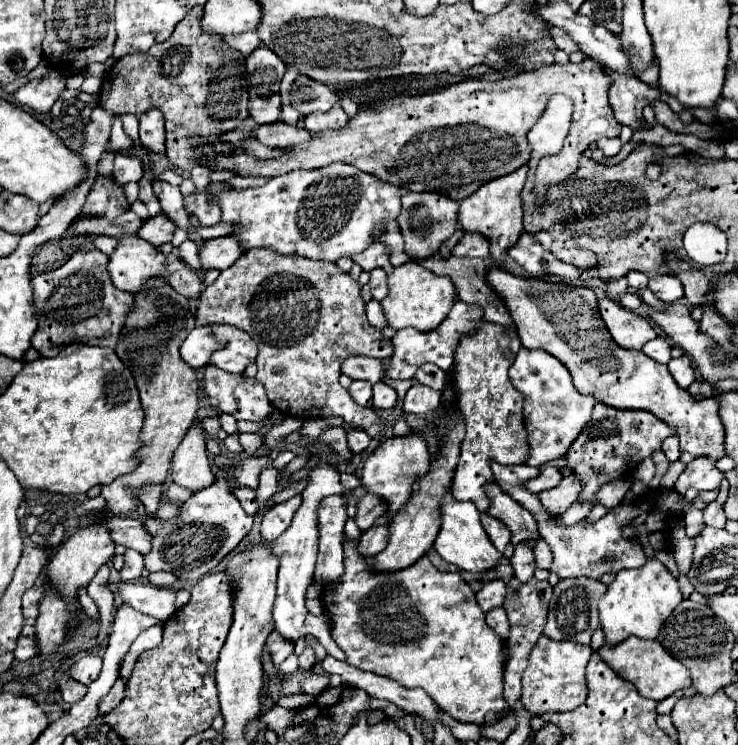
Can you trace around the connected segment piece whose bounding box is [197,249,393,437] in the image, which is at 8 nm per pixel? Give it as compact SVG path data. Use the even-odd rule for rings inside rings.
M251 249L243 253L229 269L221 271L217 281L201 293L197 305L197 327L209 323L229 323L251 335L251 339L259 345L259 355L255 361L259 371L255 379L263 383L267 399L279 413L301 419L339 415L345 419L345 423L361 427L371 437L377 437L385 431L385 421L373 409L357 405L349 391L339 385L339 367L347 357L365 355L371 351L371 357L385 359L393 353L391 341L385 339L379 329L367 323L365 303L359 291L359 283L351 279L349 273L339 271L335 263L311 261L299 255L285 257L269 249Z

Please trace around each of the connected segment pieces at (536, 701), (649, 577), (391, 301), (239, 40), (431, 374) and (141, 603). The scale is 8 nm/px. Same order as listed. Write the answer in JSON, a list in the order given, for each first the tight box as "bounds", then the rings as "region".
[{"bounds":[523,637,593,715],"region":[[[541,637],[529,655],[529,665],[523,673],[523,705],[531,715],[549,711],[573,711],[587,699],[585,667],[593,649],[573,641],[551,641]]]},{"bounds":[599,559,683,645],"region":[[[647,559],[647,563],[639,569],[621,569],[615,575],[615,581],[599,599],[599,617],[605,631],[605,641],[609,645],[617,645],[631,635],[641,639],[655,639],[665,619],[681,601],[683,597],[677,579],[667,571],[661,561]]]},{"bounds":[381,261,457,331],"region":[[[407,261],[405,265],[399,265],[393,269],[393,273],[387,275],[389,283],[389,295],[381,301],[383,313],[387,317],[387,325],[397,329],[413,327],[417,331],[431,331],[435,329],[451,311],[457,291],[449,277],[439,277],[433,271],[425,269],[417,261]]]},{"bounds":[223,31,261,57],"region":[[[245,31],[245,33],[231,35],[231,37],[223,37],[223,39],[225,39],[233,49],[241,51],[245,57],[247,57],[253,49],[257,49],[257,47],[261,45],[261,41],[259,41],[257,33],[253,33],[253,31]]]},{"bounds":[413,363,447,391],"region":[[[427,363],[427,365],[421,365],[417,369],[417,373],[415,373],[413,379],[419,381],[419,383],[423,383],[423,385],[427,385],[427,387],[431,387],[431,389],[441,391],[445,387],[445,377],[447,377],[447,373],[443,369],[439,369],[437,365]]]},{"bounds":[121,581,177,619],"region":[[[121,581],[121,601],[155,619],[169,619],[177,611],[173,589],[153,587],[145,583]]]}]

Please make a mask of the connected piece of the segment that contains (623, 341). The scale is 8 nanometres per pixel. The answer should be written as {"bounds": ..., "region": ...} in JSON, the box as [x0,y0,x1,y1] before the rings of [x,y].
{"bounds":[599,297,657,349],"region":[[[609,297],[599,299],[599,313],[613,341],[623,349],[641,349],[649,339],[657,337],[657,331],[645,317],[623,309]]]}

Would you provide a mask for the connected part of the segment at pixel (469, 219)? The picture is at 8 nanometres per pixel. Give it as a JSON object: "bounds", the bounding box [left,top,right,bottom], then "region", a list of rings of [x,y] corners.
{"bounds":[457,167,527,265],"region":[[[527,167],[517,169],[515,173],[509,173],[505,177],[499,177],[495,181],[485,183],[477,193],[473,193],[471,197],[467,197],[465,201],[461,201],[459,205],[459,217],[457,223],[465,233],[481,233],[483,237],[489,237],[491,243],[491,253],[489,259],[493,265],[501,265],[507,251],[519,241],[519,237],[523,235],[523,209],[521,209],[521,189],[527,177]]]}

